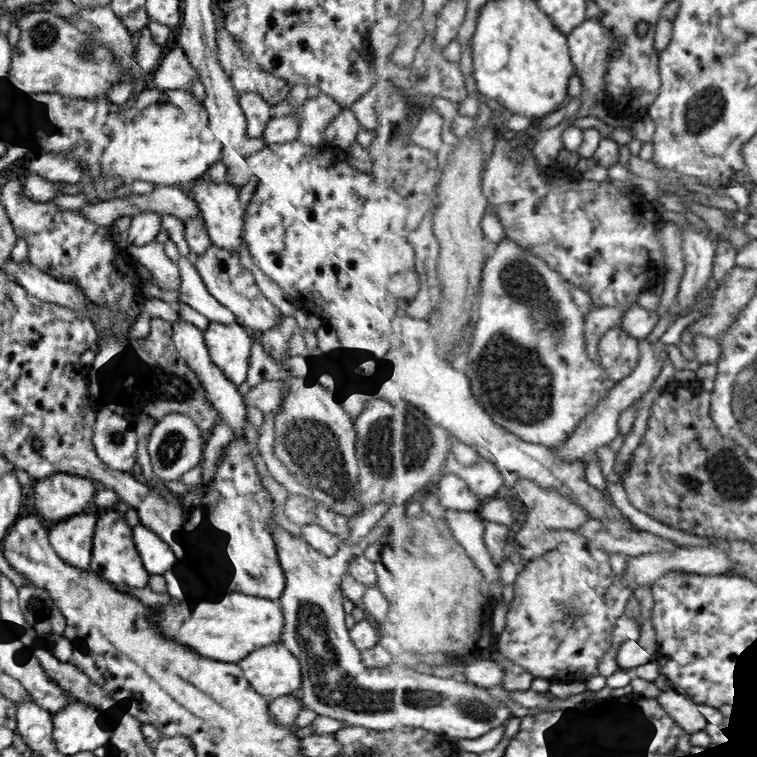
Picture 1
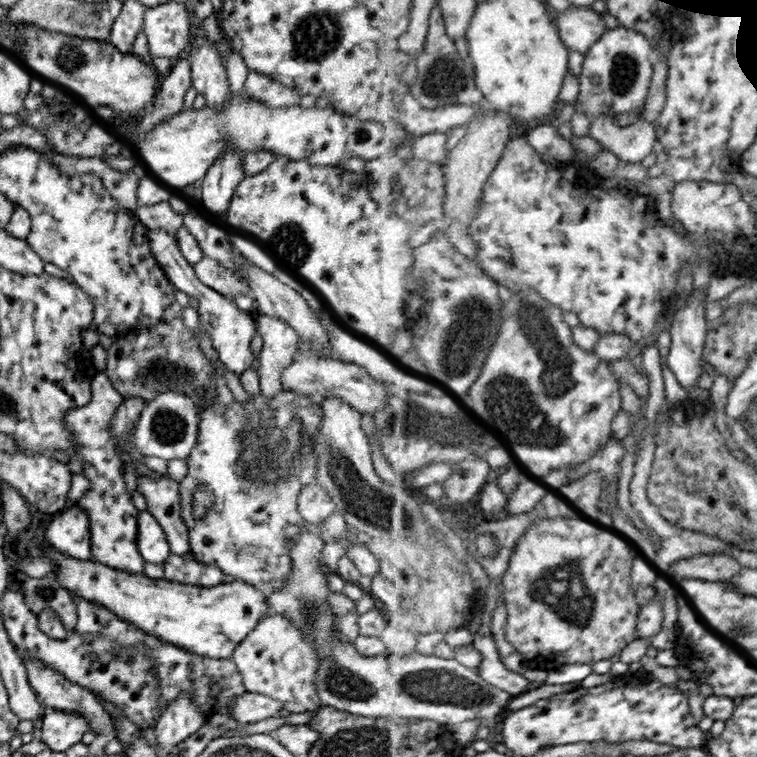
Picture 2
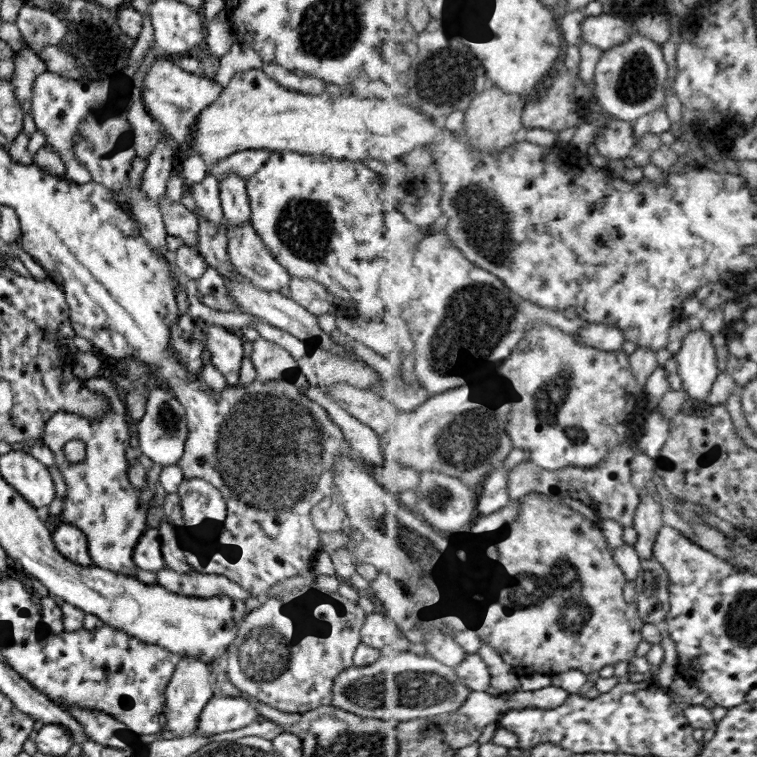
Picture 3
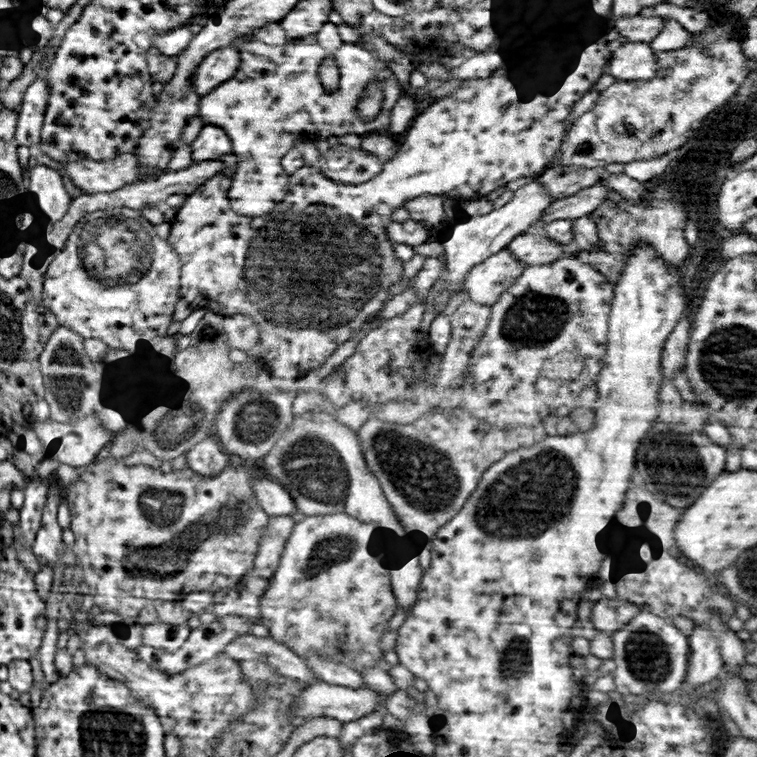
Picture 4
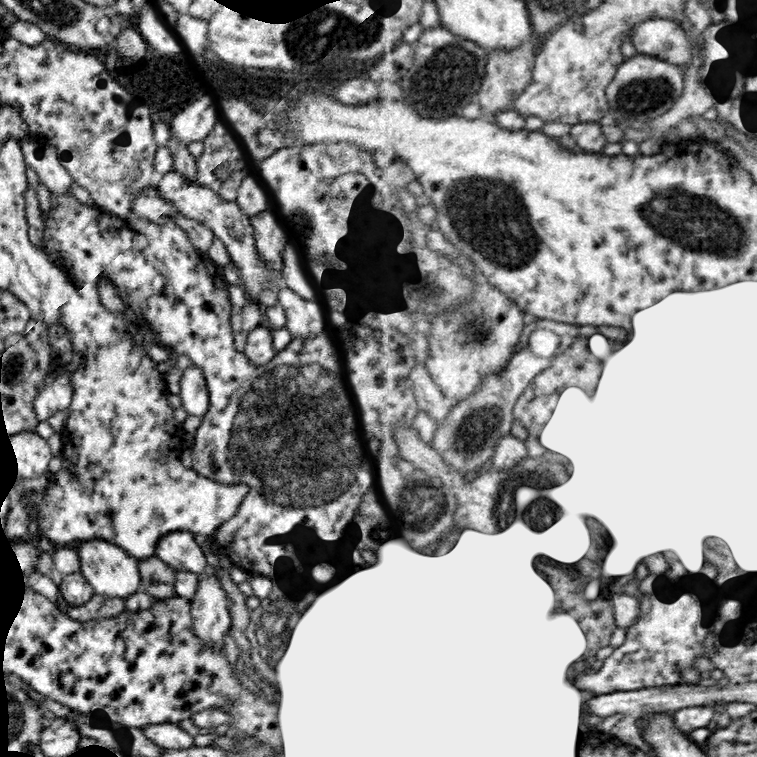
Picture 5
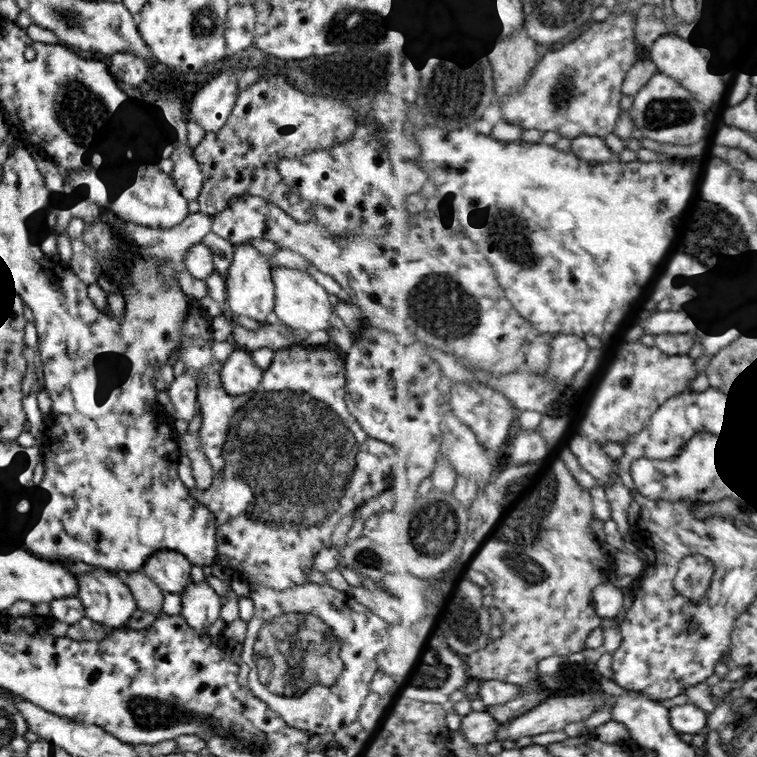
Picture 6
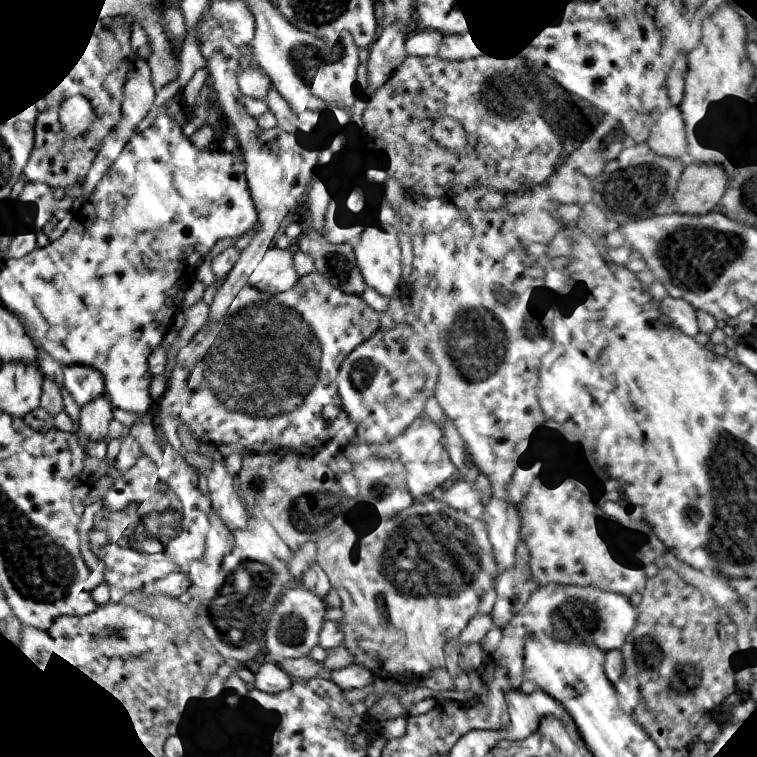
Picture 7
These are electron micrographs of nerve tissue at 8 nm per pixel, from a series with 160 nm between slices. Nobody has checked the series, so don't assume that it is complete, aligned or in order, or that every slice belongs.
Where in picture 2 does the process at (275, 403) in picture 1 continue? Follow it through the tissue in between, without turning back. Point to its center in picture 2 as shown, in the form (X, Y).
(321, 378)

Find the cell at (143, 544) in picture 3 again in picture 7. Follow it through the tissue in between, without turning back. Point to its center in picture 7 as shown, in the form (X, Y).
(84, 384)

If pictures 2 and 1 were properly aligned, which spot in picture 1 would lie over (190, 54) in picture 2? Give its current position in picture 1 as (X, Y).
(190, 35)

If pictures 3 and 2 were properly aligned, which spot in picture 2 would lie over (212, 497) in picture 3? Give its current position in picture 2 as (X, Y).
(217, 491)

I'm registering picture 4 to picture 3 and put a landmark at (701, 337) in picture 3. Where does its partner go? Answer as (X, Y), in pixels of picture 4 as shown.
(399, 703)

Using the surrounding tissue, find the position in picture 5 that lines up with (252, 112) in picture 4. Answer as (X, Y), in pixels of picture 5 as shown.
(141, 508)

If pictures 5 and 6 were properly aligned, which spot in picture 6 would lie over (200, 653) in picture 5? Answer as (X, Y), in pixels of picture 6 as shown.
(193, 673)

